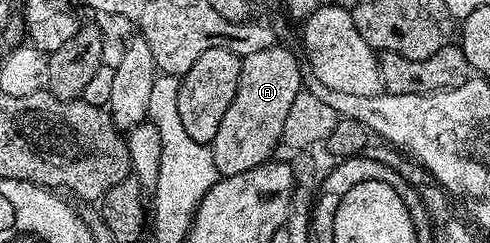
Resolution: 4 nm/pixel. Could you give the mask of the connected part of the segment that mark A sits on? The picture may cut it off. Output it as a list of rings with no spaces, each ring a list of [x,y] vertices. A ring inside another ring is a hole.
[[[273,46],[266,50],[258,50],[258,54],[250,54],[243,57],[240,62],[240,81],[238,82],[238,90],[234,94],[234,102],[230,102],[230,110],[226,110],[226,115],[222,117],[222,126],[218,126],[218,134],[214,134],[211,142],[212,157],[214,158],[214,166],[220,176],[233,176],[234,174],[242,174],[246,170],[254,170],[254,166],[259,164],[267,164],[273,159],[272,152],[282,144],[282,125],[286,123],[286,110],[290,110],[291,104],[294,103],[294,98],[302,91],[302,80],[300,84],[300,64],[296,61],[296,56],[288,48],[280,48],[281,46]]]

